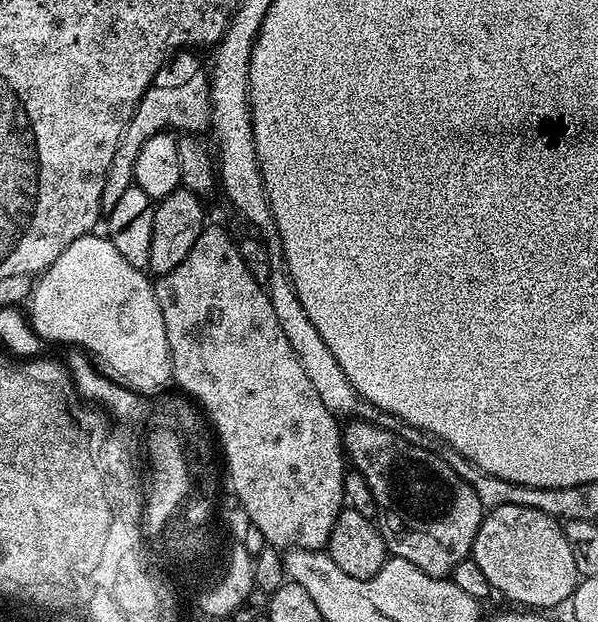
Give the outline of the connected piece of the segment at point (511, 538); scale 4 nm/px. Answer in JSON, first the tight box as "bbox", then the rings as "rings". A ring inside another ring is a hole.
{"bbox":[474,509,578,605],"rings":[[[502,509],[491,513],[485,519],[474,560],[486,570],[493,589],[517,605],[556,604],[578,588],[565,529],[537,512]]]}

